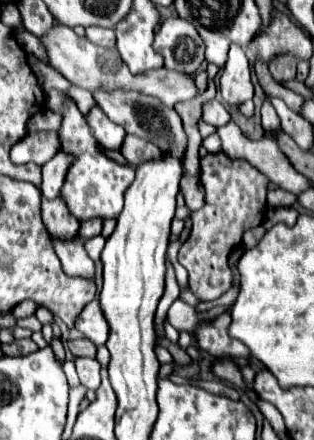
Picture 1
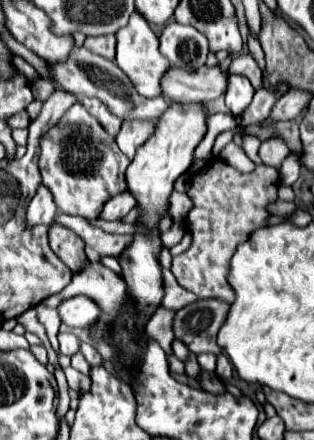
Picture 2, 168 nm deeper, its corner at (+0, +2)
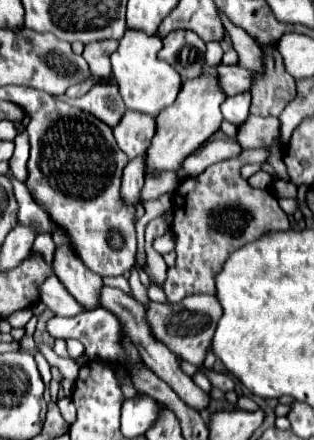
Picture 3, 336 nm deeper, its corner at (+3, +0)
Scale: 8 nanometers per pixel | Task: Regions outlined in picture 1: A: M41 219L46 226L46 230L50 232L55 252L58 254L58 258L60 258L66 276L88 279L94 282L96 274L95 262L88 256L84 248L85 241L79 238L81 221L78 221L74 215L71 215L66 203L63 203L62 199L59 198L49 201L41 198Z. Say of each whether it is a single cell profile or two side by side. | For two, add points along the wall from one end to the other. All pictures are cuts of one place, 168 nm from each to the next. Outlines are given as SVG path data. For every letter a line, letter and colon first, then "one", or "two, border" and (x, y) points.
A: two, border (79, 238), (71, 241), (52, 240)

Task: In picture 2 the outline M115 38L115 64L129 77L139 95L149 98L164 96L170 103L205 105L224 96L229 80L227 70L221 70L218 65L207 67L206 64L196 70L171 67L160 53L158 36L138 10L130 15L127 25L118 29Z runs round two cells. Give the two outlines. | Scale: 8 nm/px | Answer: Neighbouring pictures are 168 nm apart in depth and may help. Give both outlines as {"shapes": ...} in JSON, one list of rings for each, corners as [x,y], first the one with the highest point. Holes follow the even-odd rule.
{"shapes":[[[[133,11],[127,25],[115,33],[117,40],[115,47],[115,64],[129,77],[131,84],[134,84],[139,95],[149,98],[163,96],[161,78],[163,73],[170,67],[166,57],[163,57],[159,50],[159,38],[152,31],[149,22],[138,12]]],[[[219,66],[198,69],[169,67],[161,78],[163,96],[170,103],[205,104],[224,96],[229,73]]]]}

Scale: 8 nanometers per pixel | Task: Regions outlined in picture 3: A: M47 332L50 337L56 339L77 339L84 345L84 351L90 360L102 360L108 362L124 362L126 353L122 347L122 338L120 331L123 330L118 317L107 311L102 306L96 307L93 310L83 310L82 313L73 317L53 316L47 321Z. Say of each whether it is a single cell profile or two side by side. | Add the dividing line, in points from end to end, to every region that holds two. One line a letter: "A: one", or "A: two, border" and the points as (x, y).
A: one

